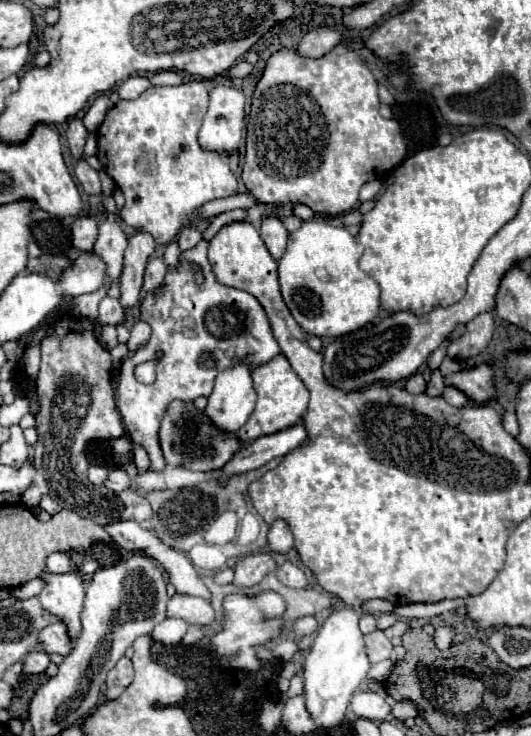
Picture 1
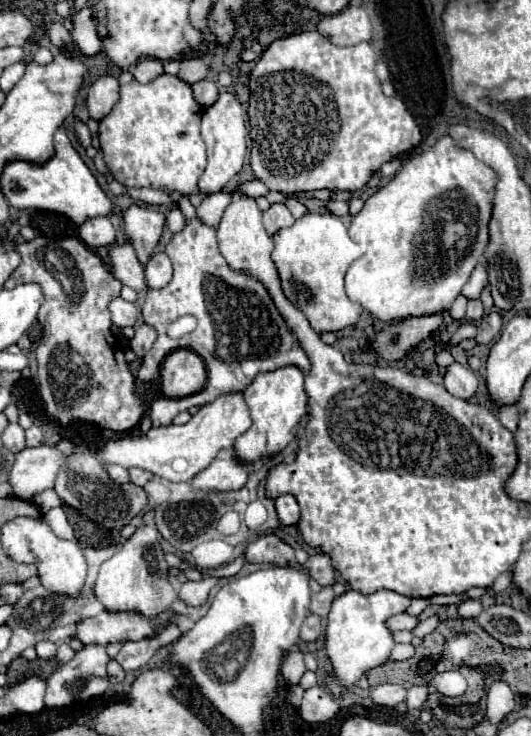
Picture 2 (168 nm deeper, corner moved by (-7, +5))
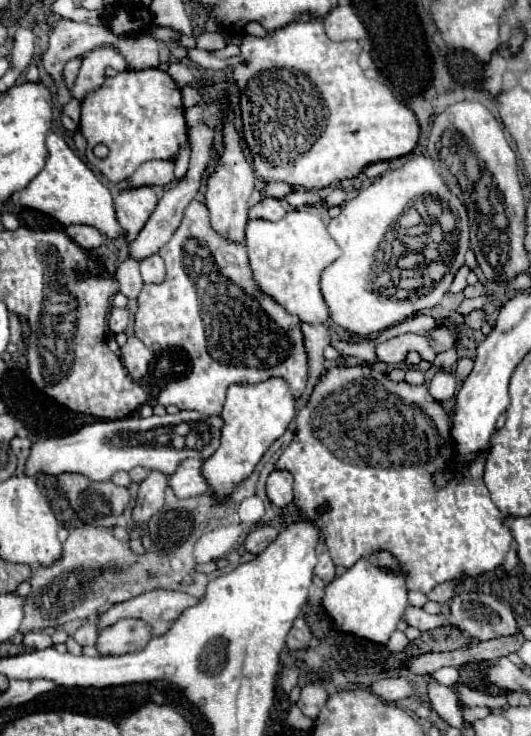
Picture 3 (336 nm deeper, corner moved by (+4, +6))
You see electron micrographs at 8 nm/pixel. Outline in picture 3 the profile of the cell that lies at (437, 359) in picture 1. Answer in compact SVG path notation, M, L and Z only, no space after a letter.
M463 265L454 277L454 280L449 289L450 292L459 293L460 291L464 290L467 286L466 279L469 273L470 269L466 265Z

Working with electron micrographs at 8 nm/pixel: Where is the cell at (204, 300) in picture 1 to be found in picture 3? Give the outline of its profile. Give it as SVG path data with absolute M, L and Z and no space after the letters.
M192 200L184 210L178 230L158 254L166 264L166 280L158 286L142 288L138 296L138 312L134 316L134 334L154 354L180 352L186 360L192 360L192 368L186 370L186 376L168 378L160 386L156 402L162 406L174 404L180 410L196 410L206 418L218 416L230 384L258 384L274 376L284 378L292 396L300 398L308 380L308 356L304 350L300 320L262 294L252 278L244 244L220 236L210 226L208 208L202 202Z

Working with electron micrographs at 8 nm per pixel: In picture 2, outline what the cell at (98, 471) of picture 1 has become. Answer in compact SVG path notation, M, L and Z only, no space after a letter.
M103 465L105 467L105 473L113 479L113 481L117 481L117 483L127 483L129 481L129 475L127 475L127 469L125 467L121 467L121 465Z

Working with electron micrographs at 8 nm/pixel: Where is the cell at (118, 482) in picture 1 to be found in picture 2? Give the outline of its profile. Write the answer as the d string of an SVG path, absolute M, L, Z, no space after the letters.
M133 467L133 469L129 469L129 477L131 477L131 483L135 483L135 485L143 487L143 485L153 477L153 475L151 475L149 471L145 471L145 469Z

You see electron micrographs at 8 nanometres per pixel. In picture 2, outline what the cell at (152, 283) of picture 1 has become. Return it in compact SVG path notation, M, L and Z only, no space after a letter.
M155 253L145 267L147 287L149 289L161 289L171 281L171 277L173 277L173 267L171 267L169 257L165 253Z

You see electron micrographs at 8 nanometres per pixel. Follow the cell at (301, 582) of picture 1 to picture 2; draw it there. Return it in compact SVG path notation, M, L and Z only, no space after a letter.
M323 553L311 555L303 563L303 569L307 569L307 573L311 573L311 579L315 579L321 587L327 587L327 585L333 585L335 583L335 571L331 567L329 557L323 555Z

